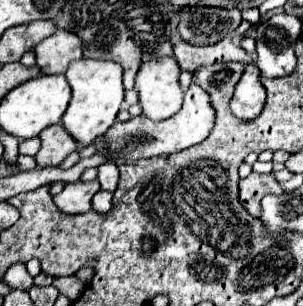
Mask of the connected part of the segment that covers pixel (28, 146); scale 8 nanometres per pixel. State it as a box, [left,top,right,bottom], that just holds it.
[19,137,41,155]

